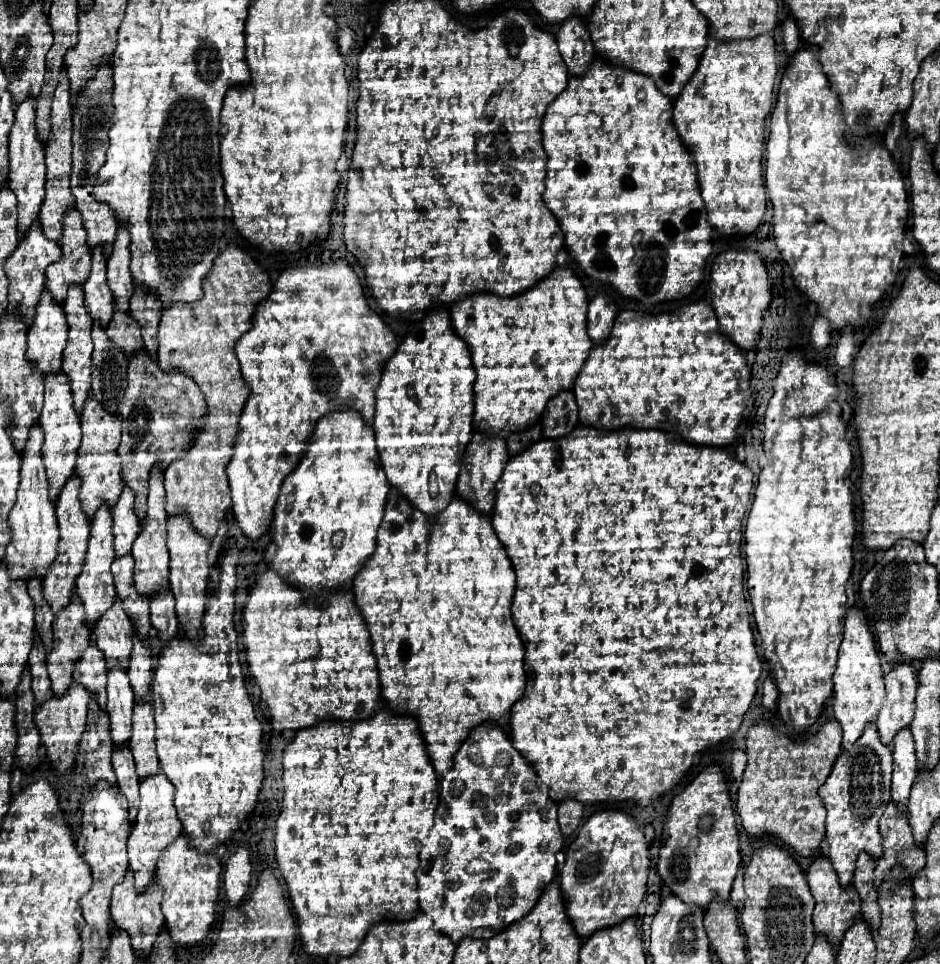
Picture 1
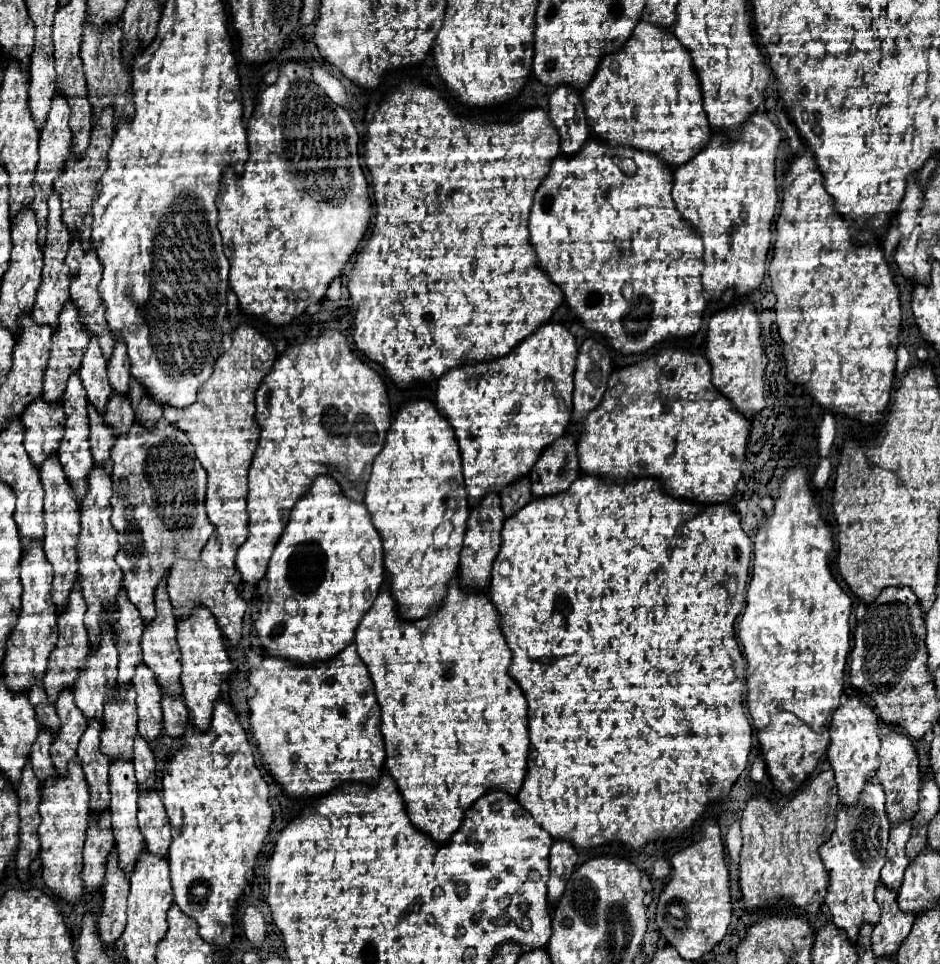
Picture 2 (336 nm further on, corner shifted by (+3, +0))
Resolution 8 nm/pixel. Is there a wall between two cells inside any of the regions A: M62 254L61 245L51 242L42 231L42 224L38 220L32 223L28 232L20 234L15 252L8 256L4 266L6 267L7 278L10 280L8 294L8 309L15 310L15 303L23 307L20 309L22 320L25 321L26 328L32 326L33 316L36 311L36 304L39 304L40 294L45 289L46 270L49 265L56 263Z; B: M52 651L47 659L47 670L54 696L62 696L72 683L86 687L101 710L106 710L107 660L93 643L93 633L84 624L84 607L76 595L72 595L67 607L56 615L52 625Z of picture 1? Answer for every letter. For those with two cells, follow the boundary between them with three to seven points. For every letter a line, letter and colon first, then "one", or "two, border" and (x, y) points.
A: one
B: two, border (92, 642), (73, 665), (72, 680), (74, 682)

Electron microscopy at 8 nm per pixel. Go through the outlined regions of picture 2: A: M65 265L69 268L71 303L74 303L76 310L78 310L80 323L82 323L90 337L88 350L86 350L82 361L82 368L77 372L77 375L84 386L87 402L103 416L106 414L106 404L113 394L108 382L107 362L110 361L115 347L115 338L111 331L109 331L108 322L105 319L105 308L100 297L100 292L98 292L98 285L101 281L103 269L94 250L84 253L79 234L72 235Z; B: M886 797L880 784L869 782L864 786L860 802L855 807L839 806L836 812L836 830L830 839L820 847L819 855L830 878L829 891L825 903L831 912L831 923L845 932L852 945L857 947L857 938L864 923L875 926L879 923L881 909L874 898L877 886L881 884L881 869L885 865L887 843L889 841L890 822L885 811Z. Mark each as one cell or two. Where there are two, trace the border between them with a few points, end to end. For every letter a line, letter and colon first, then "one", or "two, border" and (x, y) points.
A: two, border (90, 337), (92, 336), (96, 340), (103, 357), (107, 361)
B: one

